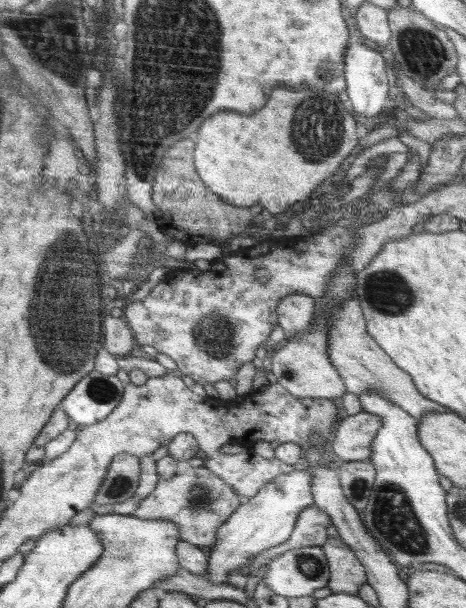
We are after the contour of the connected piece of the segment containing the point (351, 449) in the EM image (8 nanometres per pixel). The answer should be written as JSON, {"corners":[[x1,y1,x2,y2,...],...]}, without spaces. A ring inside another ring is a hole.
{"corners":[[374,413,345,416,338,423,336,437,329,444,330,456,345,462,369,460,373,455,372,443,383,427,383,421]]}

